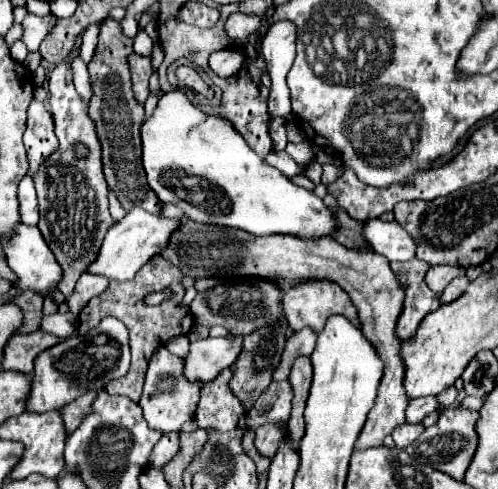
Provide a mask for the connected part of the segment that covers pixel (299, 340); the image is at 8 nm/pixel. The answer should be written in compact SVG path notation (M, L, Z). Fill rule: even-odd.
M303 328L299 332L295 332L287 340L287 346L285 346L285 352L283 352L283 358L281 358L281 364L273 372L273 380L287 380L289 378L291 364L293 364L293 358L297 358L299 354L309 356L313 352L313 348L315 348L315 338L317 338L317 334L311 328Z

